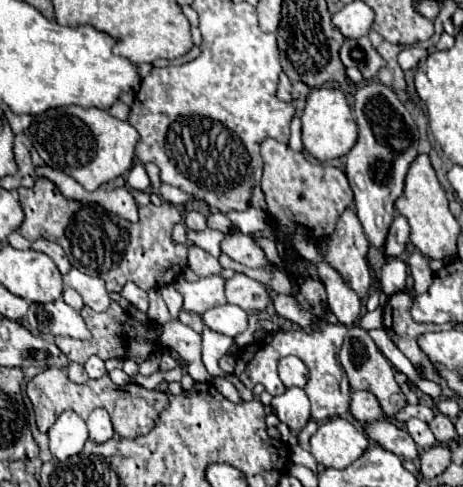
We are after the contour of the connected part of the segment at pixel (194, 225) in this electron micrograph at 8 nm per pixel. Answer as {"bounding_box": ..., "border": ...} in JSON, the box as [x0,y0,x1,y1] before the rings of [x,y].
{"bounding_box":[185,210,207,230],"border":[[[191,210],[191,212],[187,212],[187,216],[185,216],[185,226],[189,228],[189,230],[205,230],[207,228],[207,224],[205,224],[205,216],[201,214],[201,212],[197,212],[197,210]]]}

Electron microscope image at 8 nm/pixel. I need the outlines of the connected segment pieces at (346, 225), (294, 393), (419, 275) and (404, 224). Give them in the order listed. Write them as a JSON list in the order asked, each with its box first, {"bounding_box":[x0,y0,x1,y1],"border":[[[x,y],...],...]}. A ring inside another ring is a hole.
[{"bounding_box":[319,208,371,298],"border":[[[347,208],[341,216],[339,216],[339,222],[337,222],[337,230],[333,232],[333,236],[329,236],[327,240],[319,242],[319,250],[323,254],[323,258],[345,278],[345,282],[361,296],[365,298],[369,288],[371,288],[371,272],[369,272],[369,264],[367,264],[367,250],[369,250],[369,242],[365,238],[365,232],[363,232],[363,226],[357,218],[357,214]]]},{"bounding_box":[271,388,309,434],"border":[[[289,388],[285,394],[271,400],[275,416],[291,428],[293,434],[299,434],[301,428],[309,422],[309,398],[303,388]]]},{"bounding_box":[409,252,433,294],"border":[[[413,252],[409,256],[409,270],[411,270],[411,276],[415,280],[415,294],[427,292],[431,282],[433,282],[433,270],[429,268],[427,256],[423,256],[421,252]]]},{"bounding_box":[385,214,409,256],"border":[[[395,214],[395,220],[389,228],[389,236],[385,242],[385,254],[387,256],[401,256],[407,242],[409,242],[409,222],[405,220],[405,216]]]}]

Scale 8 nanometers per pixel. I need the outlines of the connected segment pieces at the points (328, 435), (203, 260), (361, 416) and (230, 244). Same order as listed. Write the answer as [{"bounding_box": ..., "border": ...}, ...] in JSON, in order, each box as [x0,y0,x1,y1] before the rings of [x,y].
[{"bounding_box":[309,418,369,470],"border":[[[333,418],[317,428],[309,444],[309,452],[319,464],[327,468],[345,470],[365,452],[365,448],[369,446],[369,438],[349,420]]]},{"bounding_box":[189,246,223,276],"border":[[[197,246],[189,248],[189,268],[197,276],[213,276],[213,274],[219,274],[223,270],[215,256],[211,256],[209,252],[205,252]]]},{"bounding_box":[351,392,383,422],"border":[[[355,392],[351,398],[351,414],[361,422],[373,422],[383,416],[379,400],[371,392]]]},{"bounding_box":[221,230,267,268],"border":[[[239,230],[229,232],[221,242],[221,252],[231,256],[235,262],[249,266],[249,268],[261,268],[267,266],[265,254],[261,248],[255,246],[253,238],[247,234],[241,234]]]}]

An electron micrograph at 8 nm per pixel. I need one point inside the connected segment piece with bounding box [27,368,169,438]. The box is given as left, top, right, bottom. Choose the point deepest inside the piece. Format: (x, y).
(133, 413)

